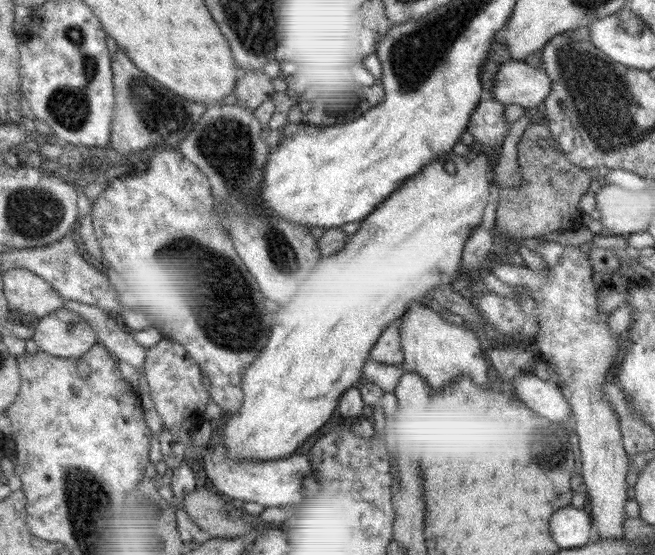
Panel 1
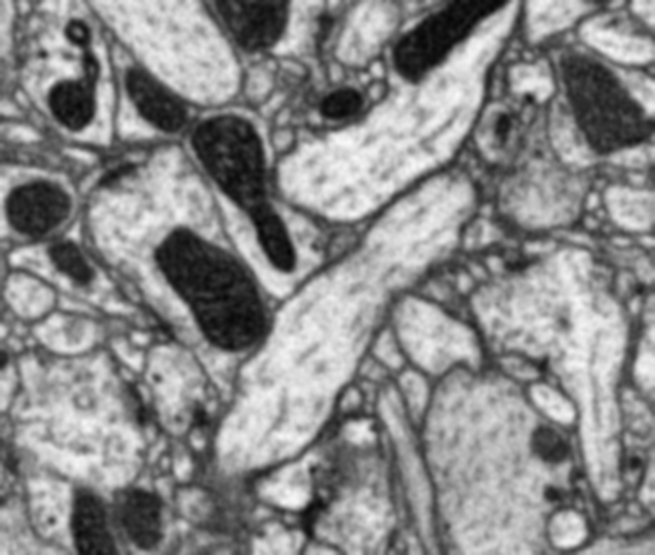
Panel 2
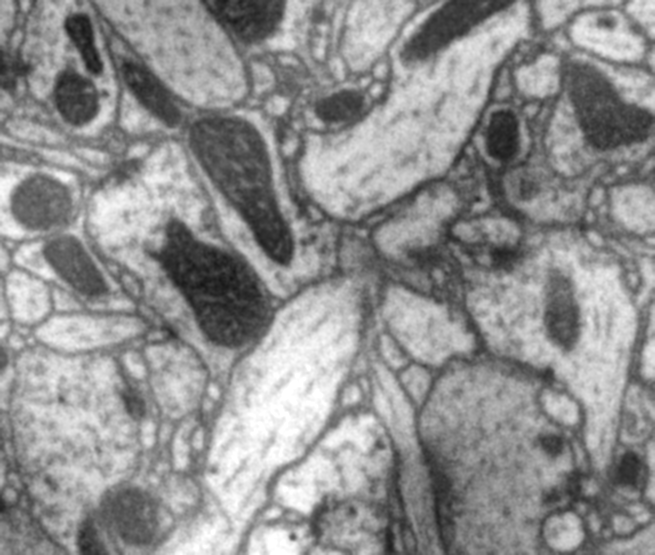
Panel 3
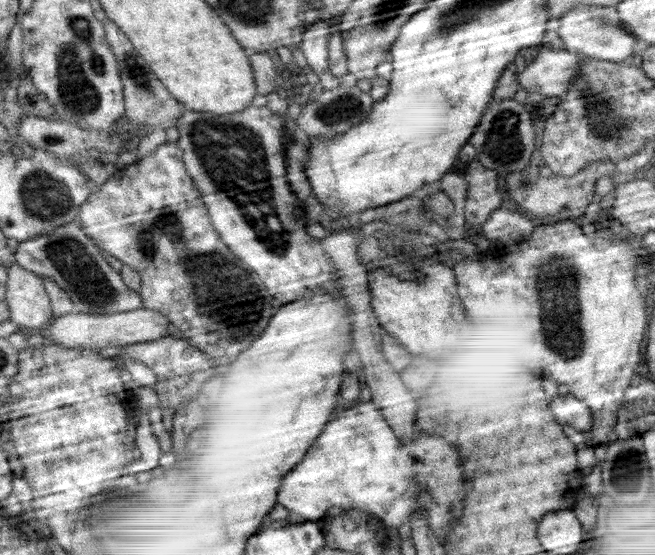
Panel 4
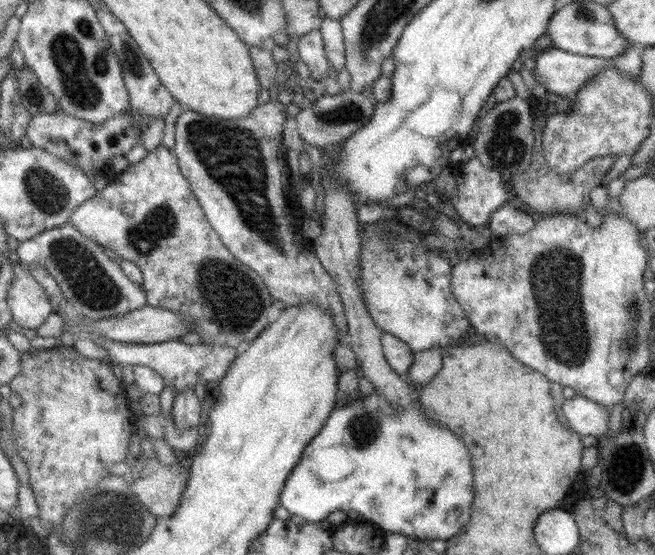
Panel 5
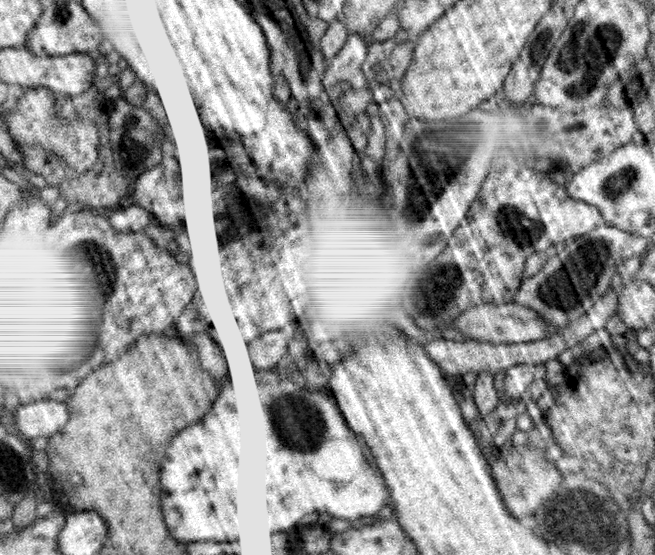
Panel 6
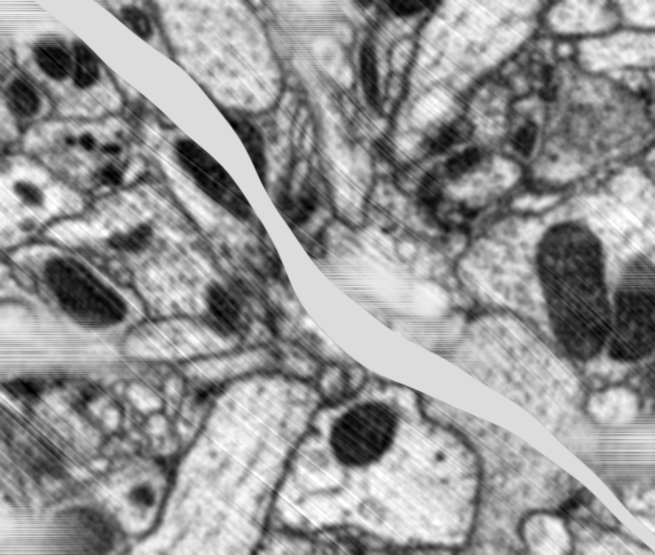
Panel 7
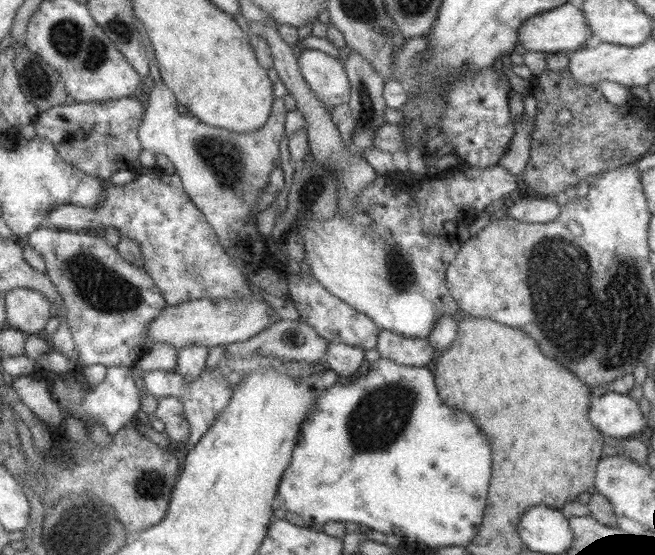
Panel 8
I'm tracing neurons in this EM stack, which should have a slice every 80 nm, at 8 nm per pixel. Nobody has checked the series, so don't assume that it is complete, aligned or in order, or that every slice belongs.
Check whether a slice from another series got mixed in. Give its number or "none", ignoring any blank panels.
none

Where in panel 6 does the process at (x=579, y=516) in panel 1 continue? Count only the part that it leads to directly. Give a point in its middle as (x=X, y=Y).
(x=83, y=534)

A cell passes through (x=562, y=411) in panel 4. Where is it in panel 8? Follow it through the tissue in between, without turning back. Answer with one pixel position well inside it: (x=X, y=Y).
(x=614, y=415)

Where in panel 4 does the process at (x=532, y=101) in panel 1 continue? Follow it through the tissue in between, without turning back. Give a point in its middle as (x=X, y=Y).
(x=549, y=72)

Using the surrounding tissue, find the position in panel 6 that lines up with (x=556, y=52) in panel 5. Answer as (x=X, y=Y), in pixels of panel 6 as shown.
(x=85, y=54)

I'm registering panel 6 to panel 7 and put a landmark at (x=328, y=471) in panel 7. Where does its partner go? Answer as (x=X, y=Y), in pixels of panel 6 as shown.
(x=330, y=460)

